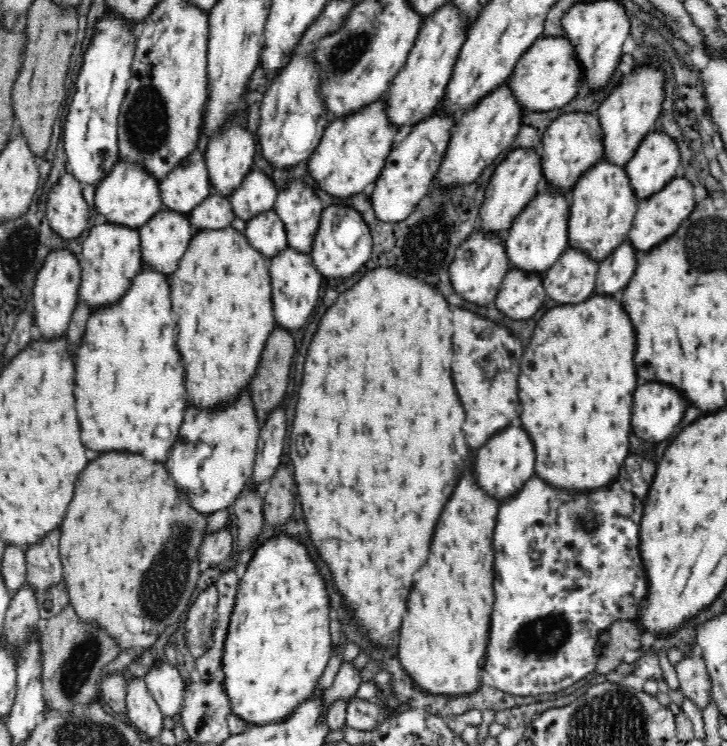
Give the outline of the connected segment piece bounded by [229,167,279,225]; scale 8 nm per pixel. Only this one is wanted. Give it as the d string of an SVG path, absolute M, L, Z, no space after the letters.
M254 167L229 200L234 218L250 224L252 219L273 210L278 195L270 177Z

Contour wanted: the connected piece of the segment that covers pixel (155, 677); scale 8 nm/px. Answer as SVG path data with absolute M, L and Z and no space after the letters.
M162 660L162 663L145 677L145 683L164 717L176 720L178 716L182 716L182 712L186 712L184 708L187 686L172 663Z

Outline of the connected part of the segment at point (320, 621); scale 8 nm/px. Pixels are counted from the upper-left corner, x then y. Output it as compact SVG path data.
M286 535L258 547L239 583L221 661L223 689L231 714L246 722L248 727L277 725L294 718L298 708L310 702L315 694L318 679L332 656L330 621L328 594L306 548Z

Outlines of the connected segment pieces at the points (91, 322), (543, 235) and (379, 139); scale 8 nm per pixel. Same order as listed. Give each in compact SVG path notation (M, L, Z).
M144 269L134 279L132 288L121 303L104 312L89 316L86 334L76 356L74 400L78 422L82 424L82 444L98 456L110 452L126 452L146 458L146 462L168 462L168 454L178 440L184 420L186 390L182 382L182 362L174 340L174 318L170 308L170 292L166 277Z
M539 189L538 196L530 201L514 221L510 232L502 240L506 261L514 271L526 275L542 276L558 262L568 248L568 210L570 198L550 189Z
M384 102L368 106L348 120L329 123L319 145L308 158L310 180L318 190L338 202L347 201L360 192L368 192L382 174L387 157L398 139L396 133L386 119Z

